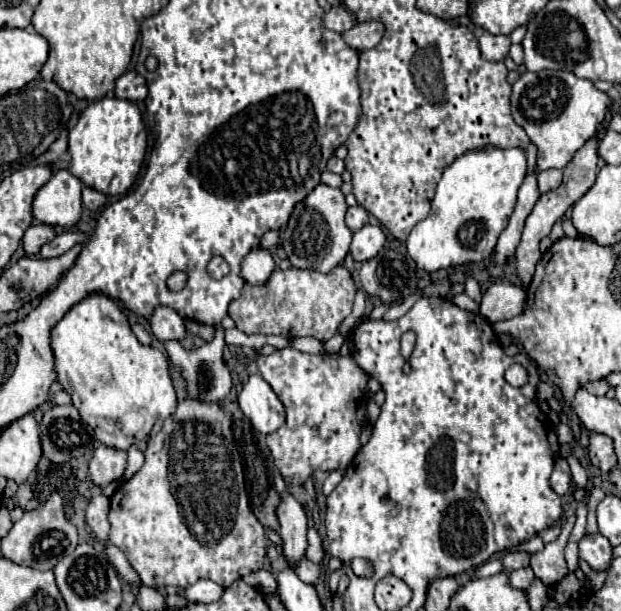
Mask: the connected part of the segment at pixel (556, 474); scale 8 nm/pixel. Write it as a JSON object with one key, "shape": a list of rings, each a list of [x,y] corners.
{"shape":[[[557,459],[555,469],[549,477],[549,485],[557,495],[565,495],[571,487],[571,471],[569,471],[569,463],[565,459]]]}

